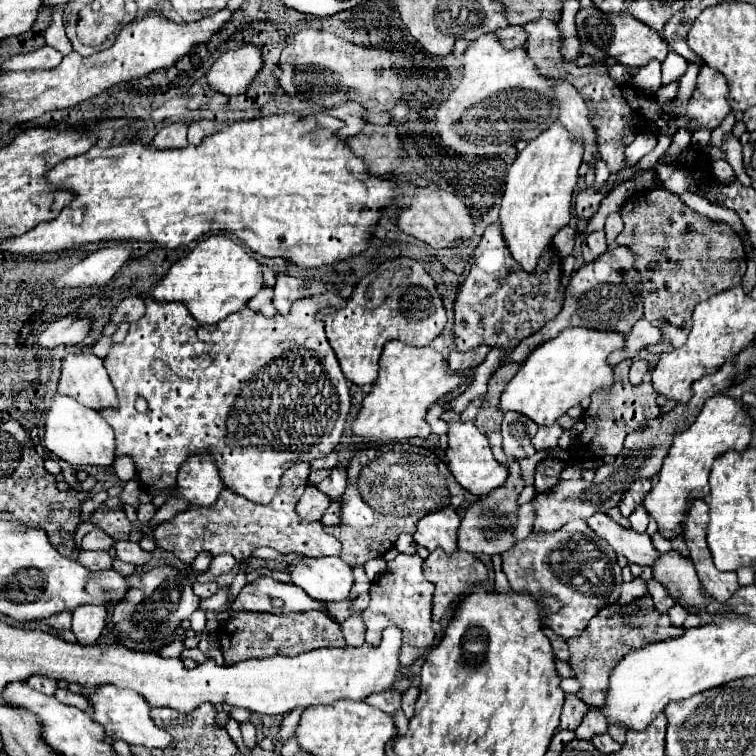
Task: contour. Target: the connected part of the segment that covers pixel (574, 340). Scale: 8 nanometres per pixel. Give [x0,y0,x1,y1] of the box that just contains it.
[500,328,624,426]

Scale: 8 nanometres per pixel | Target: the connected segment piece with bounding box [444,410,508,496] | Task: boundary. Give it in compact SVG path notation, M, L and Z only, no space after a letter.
M448 410L444 414L444 420L448 422L448 448L446 448L446 464L452 472L452 476L456 478L456 482L466 488L468 492L476 494L476 496L482 496L482 494L488 494L490 490L502 486L508 478L508 470L498 464L492 456L492 450L488 446L488 436L484 436L476 426L474 422L462 422L460 416L456 416L452 410Z

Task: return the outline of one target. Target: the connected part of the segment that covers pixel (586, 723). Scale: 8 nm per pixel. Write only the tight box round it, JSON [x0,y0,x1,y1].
[576,708,608,740]

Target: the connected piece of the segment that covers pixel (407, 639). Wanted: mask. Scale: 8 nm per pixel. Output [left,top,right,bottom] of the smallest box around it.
[362,554,434,666]

